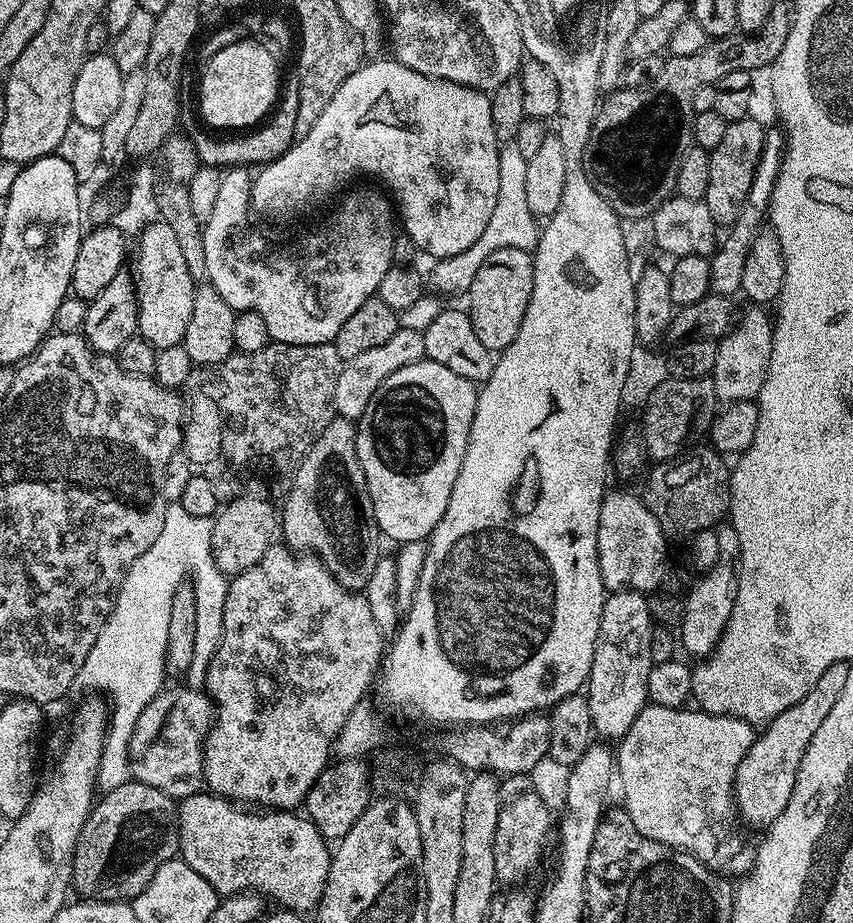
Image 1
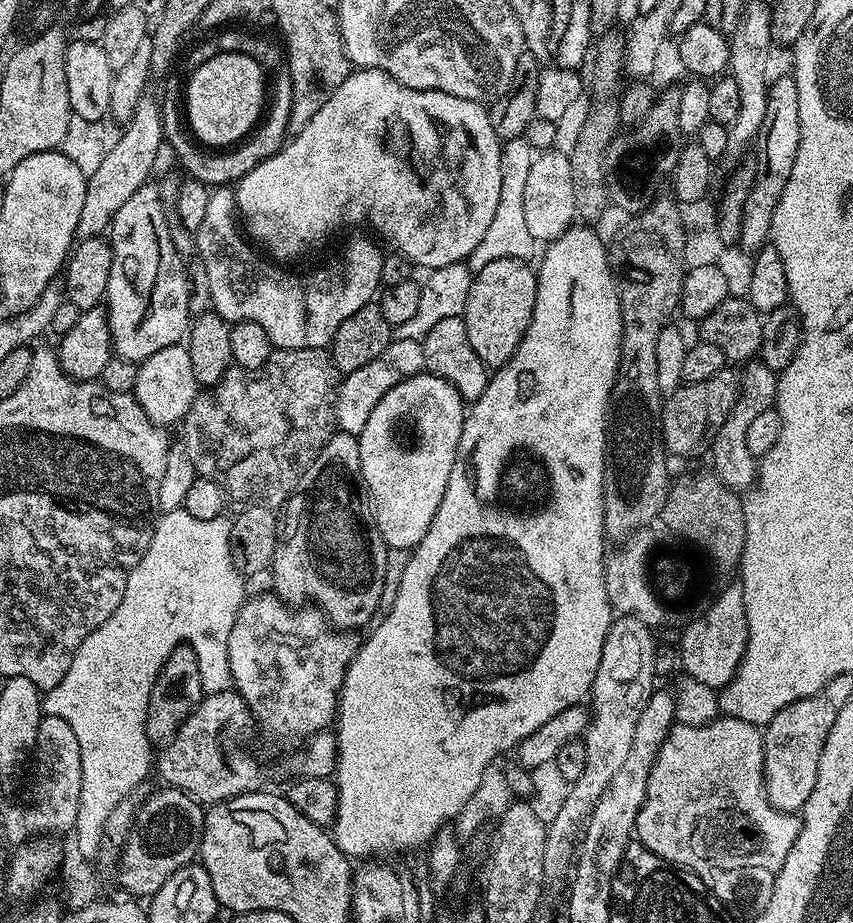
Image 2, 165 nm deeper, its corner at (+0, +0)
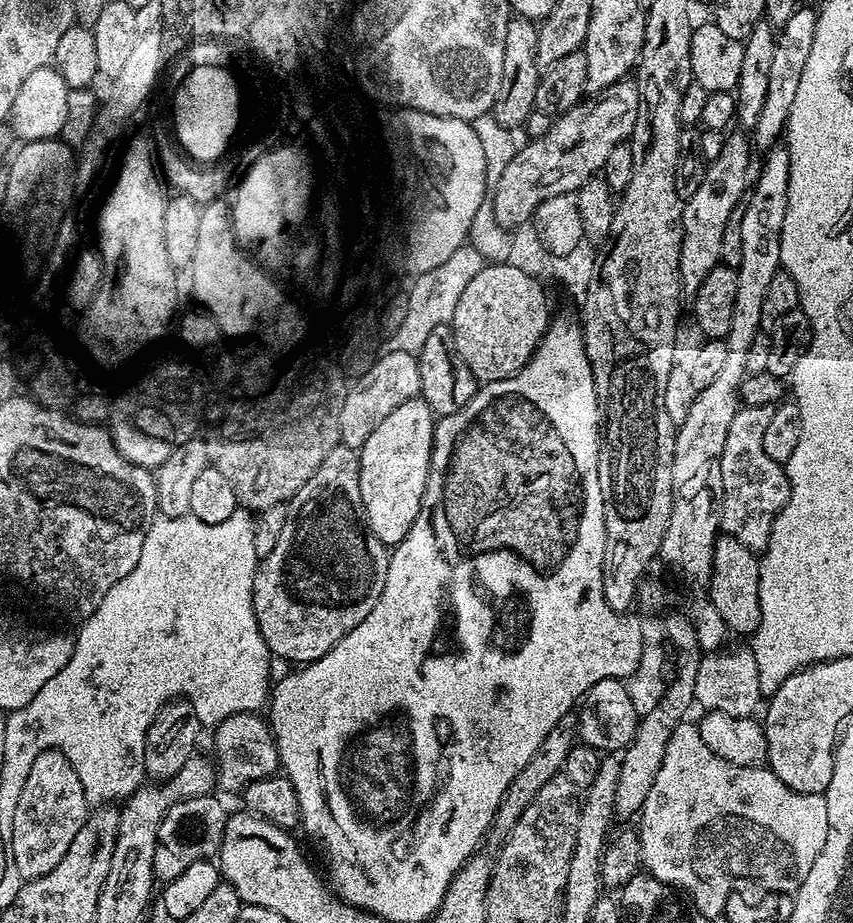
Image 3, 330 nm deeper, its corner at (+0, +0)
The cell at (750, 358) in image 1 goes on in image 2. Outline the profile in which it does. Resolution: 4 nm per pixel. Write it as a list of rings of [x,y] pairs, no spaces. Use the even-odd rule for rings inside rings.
[[[753,358],[743,365],[740,377],[740,397],[734,402],[734,410],[722,422],[720,428],[715,429],[711,437],[712,444],[712,468],[716,475],[726,487],[733,490],[740,488],[751,489],[758,480],[758,460],[746,450],[746,430],[750,430],[750,422],[754,422],[757,414],[762,410],[773,407],[776,403],[776,381],[777,373],[772,372],[759,359]]]

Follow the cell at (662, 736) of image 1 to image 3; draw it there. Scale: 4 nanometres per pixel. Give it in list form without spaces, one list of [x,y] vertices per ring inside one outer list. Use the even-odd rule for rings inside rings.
[[[685,722],[679,724],[674,730],[674,734],[670,738],[670,742],[666,746],[666,758],[662,758],[662,766],[658,770],[658,778],[654,778],[654,786],[650,786],[650,794],[646,798],[642,809],[642,817],[644,816],[644,829],[639,829],[639,837],[641,844],[641,854],[643,856],[643,867],[654,878],[658,878],[663,884],[670,884],[673,888],[681,893],[687,894],[692,888],[696,888],[696,848],[700,850],[704,846],[704,842],[710,842],[710,836],[714,836],[712,832],[718,830],[750,830],[756,832],[760,836],[762,832],[762,842],[754,844],[754,846],[764,846],[766,848],[766,856],[770,856],[770,846],[792,846],[792,858],[796,860],[804,860],[809,866],[813,866],[813,862],[820,857],[820,851],[824,849],[824,843],[828,837],[829,823],[826,818],[826,800],[821,794],[802,794],[790,790],[790,786],[786,786],[786,782],[782,782],[782,778],[778,778],[772,773],[771,768],[767,766],[753,766],[743,762],[736,763],[731,759],[718,755],[714,750],[710,750],[710,746],[706,746],[706,742],[702,742],[702,734],[699,727],[695,723]]]

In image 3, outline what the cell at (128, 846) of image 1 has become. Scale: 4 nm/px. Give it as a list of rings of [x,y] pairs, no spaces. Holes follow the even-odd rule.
[[[215,795],[182,798],[166,810],[152,859],[152,871],[157,881],[167,882],[178,878],[186,866],[194,866],[194,862],[215,857],[219,853],[230,812],[224,809],[222,801],[216,799]]]

